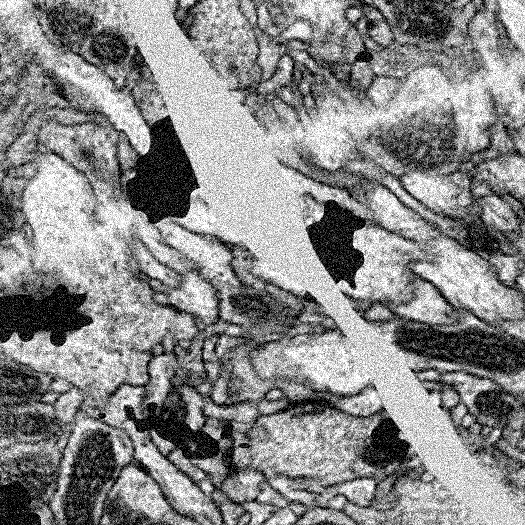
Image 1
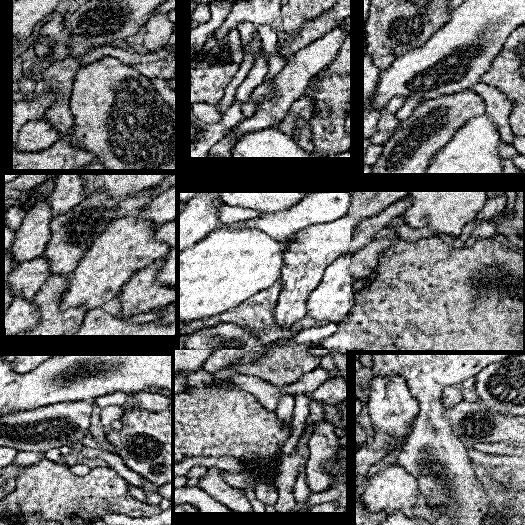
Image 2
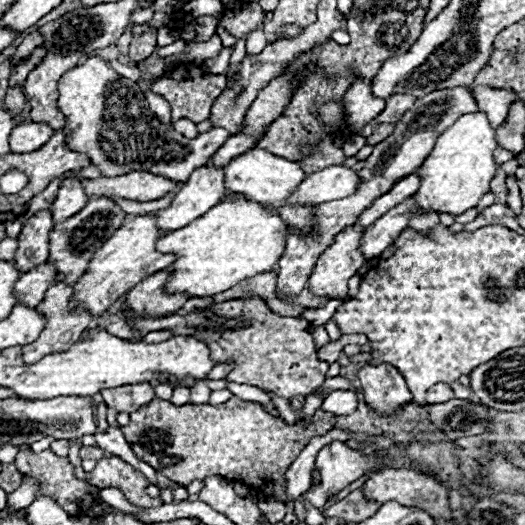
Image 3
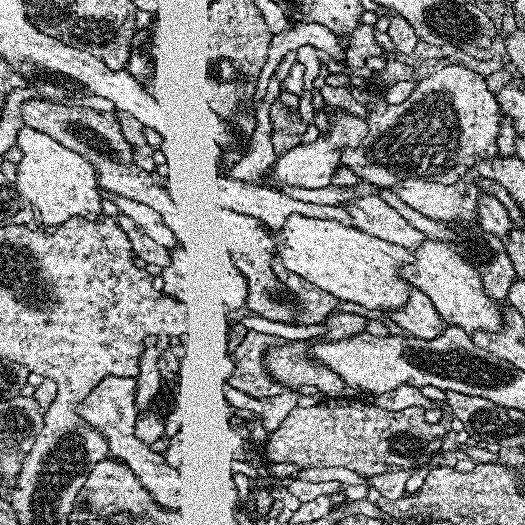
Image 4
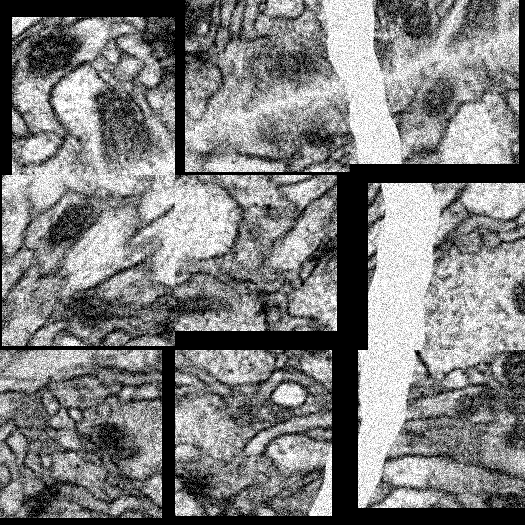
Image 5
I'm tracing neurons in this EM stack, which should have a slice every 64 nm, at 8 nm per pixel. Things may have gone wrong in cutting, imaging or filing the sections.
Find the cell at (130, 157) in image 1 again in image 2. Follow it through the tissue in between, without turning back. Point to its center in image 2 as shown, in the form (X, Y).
(388, 125)

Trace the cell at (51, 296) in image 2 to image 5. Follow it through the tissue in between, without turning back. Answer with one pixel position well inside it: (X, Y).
(33, 296)

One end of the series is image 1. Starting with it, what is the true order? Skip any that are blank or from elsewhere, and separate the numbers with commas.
1, 4, 2, 3, 5

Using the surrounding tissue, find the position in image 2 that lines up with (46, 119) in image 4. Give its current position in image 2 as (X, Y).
(456, 117)

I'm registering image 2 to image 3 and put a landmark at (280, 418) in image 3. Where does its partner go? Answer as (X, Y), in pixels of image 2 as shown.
(275, 405)

